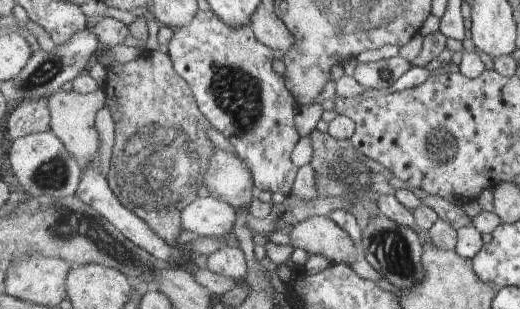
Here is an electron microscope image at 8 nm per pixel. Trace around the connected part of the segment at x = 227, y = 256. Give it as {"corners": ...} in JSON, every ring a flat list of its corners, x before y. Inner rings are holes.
{"corners":[[225,245,208,257,207,268,229,278,244,278,247,274,247,260,239,246]]}

